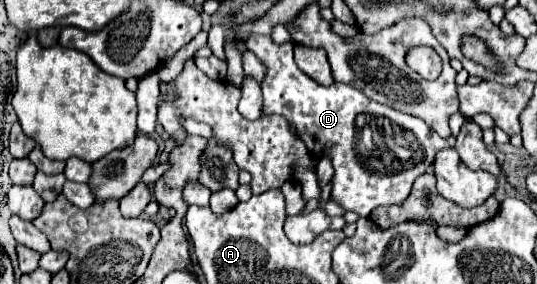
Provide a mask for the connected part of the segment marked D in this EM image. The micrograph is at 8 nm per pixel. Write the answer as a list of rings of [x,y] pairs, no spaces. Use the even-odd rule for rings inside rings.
[[[249,35],[243,41],[245,49],[251,51],[261,63],[265,65],[265,77],[261,83],[263,89],[263,115],[283,115],[293,127],[295,133],[301,137],[311,137],[313,147],[311,153],[315,157],[327,155],[333,163],[335,175],[333,175],[333,189],[331,189],[331,199],[341,205],[345,211],[355,211],[359,217],[369,217],[369,213],[375,207],[389,207],[403,203],[411,191],[413,181],[423,175],[431,165],[435,155],[441,149],[447,149],[449,143],[439,137],[433,129],[427,127],[425,121],[405,115],[401,111],[395,111],[387,105],[381,105],[377,101],[371,101],[365,97],[359,89],[343,83],[333,83],[329,87],[323,87],[315,83],[311,77],[307,77],[293,61],[293,43],[283,43],[277,45],[269,35]],[[331,141],[331,147],[325,143]]]

